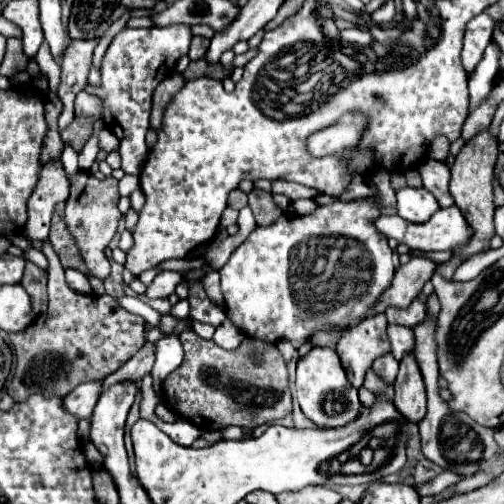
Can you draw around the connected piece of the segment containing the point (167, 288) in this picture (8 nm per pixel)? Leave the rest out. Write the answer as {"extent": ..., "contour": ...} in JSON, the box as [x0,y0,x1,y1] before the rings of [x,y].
{"extent":[146,271,178,299],"contour":[[[162,271],[156,275],[156,279],[148,285],[146,297],[148,299],[158,299],[158,297],[170,297],[178,285],[178,273],[176,271]]]}

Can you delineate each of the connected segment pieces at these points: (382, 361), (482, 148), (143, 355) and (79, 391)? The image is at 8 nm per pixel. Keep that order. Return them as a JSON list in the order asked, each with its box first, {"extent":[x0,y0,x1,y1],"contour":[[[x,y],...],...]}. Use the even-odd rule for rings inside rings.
[{"extent":[372,353,398,385],"contour":[[[388,353],[386,357],[380,357],[378,361],[374,361],[372,371],[374,371],[386,385],[392,385],[394,379],[396,379],[396,375],[398,375],[398,361]]]},{"extent":[450,129,498,257],"contour":[[[482,129],[476,133],[462,151],[456,155],[456,161],[452,165],[452,181],[450,181],[450,193],[454,197],[454,203],[462,209],[466,221],[474,229],[474,235],[468,245],[460,247],[454,251],[454,255],[464,255],[472,257],[474,253],[482,253],[490,245],[490,237],[494,233],[494,195],[492,195],[492,173],[496,165],[496,155],[498,155],[498,141],[492,137],[490,129]]]},{"extent":[104,343,154,389],"contour":[[[146,343],[126,365],[122,365],[122,369],[118,369],[118,373],[112,373],[110,377],[104,379],[104,389],[108,389],[118,381],[142,381],[142,377],[150,373],[152,365],[154,365],[154,343]]]},{"extent":[64,381,102,419],"contour":[[[88,381],[78,385],[72,393],[64,397],[64,407],[74,413],[78,419],[92,417],[96,401],[102,395],[102,381]]]}]

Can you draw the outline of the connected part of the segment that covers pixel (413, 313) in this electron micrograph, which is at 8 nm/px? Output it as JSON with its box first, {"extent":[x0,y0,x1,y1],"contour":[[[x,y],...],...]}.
{"extent":[386,297,426,327],"contour":[[[416,297],[408,307],[398,309],[398,307],[388,307],[386,309],[388,323],[396,325],[406,325],[406,327],[416,327],[426,319],[426,301],[422,297]]]}

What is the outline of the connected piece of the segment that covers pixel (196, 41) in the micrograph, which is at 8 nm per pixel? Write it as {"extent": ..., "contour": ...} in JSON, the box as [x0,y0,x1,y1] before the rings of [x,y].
{"extent":[188,37,210,61],"contour":[[[194,37],[192,43],[190,43],[190,53],[188,53],[188,57],[190,57],[192,61],[202,59],[202,57],[206,55],[206,51],[208,51],[208,45],[210,45],[210,39],[206,39],[206,37]]]}

